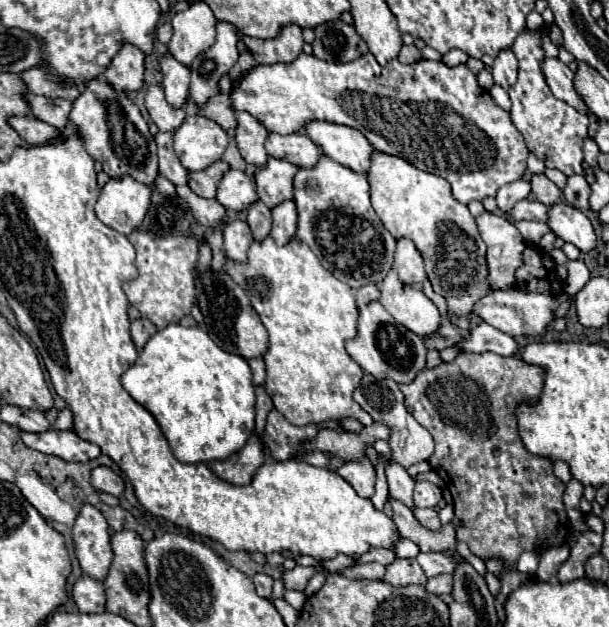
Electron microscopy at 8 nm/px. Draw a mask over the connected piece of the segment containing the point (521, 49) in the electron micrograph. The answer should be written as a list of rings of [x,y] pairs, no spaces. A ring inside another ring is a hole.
[[[544,24],[540,30],[526,28],[514,42],[514,54],[520,62],[518,68],[518,82],[508,90],[512,100],[510,118],[514,126],[522,132],[526,146],[538,160],[546,164],[546,168],[556,168],[566,176],[582,174],[582,144],[588,132],[588,118],[582,118],[572,106],[554,98],[542,74],[544,62],[544,48],[542,48],[542,30],[548,32],[550,24]]]

